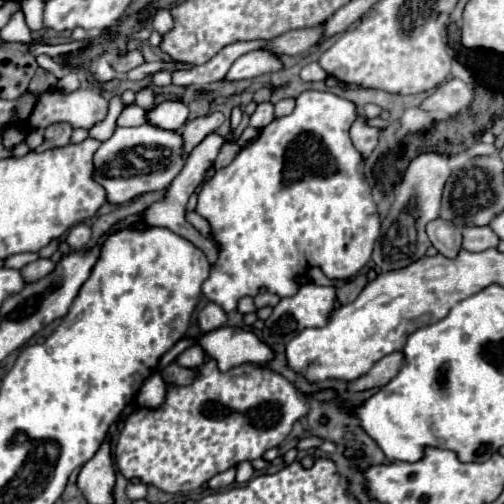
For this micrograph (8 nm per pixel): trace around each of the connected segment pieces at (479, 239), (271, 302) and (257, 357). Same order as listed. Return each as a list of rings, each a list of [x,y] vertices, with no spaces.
[[[464,228],[464,248],[470,252],[482,252],[488,248],[498,248],[498,236],[486,228]]]
[[[262,292],[262,294],[258,294],[256,298],[254,298],[254,304],[256,304],[256,308],[264,308],[264,306],[276,306],[280,302],[280,298],[276,296],[276,294],[270,294],[270,292]]]
[[[222,326],[222,328],[216,328],[216,330],[210,330],[206,334],[200,334],[198,338],[182,338],[178,340],[166,354],[164,354],[164,360],[160,358],[160,364],[158,364],[158,370],[166,368],[168,364],[172,364],[184,350],[192,348],[200,344],[204,354],[214,360],[218,364],[218,368],[222,372],[228,372],[230,368],[236,368],[236,366],[242,366],[242,364],[256,364],[256,366],[268,366],[272,360],[274,360],[274,350],[262,342],[254,332],[250,330],[242,330],[242,328],[234,328],[234,326]]]

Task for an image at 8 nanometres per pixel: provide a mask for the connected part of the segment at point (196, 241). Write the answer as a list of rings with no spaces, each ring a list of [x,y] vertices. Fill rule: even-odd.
[[[212,132],[210,136],[206,136],[206,138],[190,152],[190,156],[188,156],[188,160],[186,160],[182,172],[180,172],[180,174],[174,178],[174,182],[170,184],[166,198],[160,200],[160,202],[156,202],[156,204],[152,204],[152,206],[144,212],[144,222],[146,222],[146,224],[150,224],[150,226],[164,226],[164,228],[170,228],[172,232],[178,232],[180,236],[184,236],[186,240],[190,240],[194,246],[202,248],[202,252],[206,252],[208,260],[210,260],[212,264],[216,264],[218,248],[216,248],[208,238],[204,238],[204,236],[184,218],[184,210],[186,210],[188,198],[194,194],[194,190],[198,188],[198,184],[204,180],[206,170],[214,166],[214,160],[216,160],[216,156],[218,156],[218,152],[220,152],[220,146],[222,146],[224,142],[226,142],[226,138],[222,138],[222,136],[216,134],[216,132]]]

